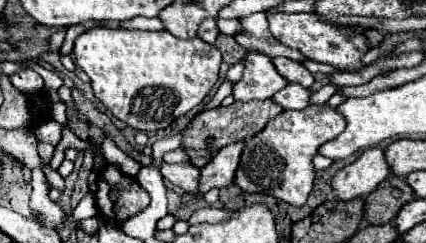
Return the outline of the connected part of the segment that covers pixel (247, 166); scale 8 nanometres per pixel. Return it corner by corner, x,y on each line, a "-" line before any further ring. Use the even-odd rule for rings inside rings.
327,104
307,106
305,110
283,110
259,134
245,142
235,184
243,192
271,194
291,206
303,206
313,190
313,156
319,146
345,130
345,118

